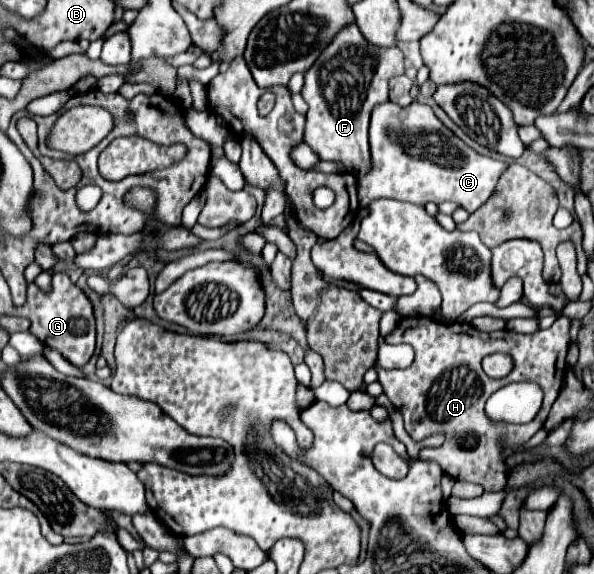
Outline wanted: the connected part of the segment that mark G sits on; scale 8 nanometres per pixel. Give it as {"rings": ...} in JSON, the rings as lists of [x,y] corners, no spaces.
{"rings":[[[52,273],[52,291],[44,293],[36,283],[28,283],[28,299],[20,307],[24,317],[30,319],[30,333],[40,339],[42,345],[60,351],[72,365],[84,367],[96,349],[96,321],[94,307],[86,293],[70,281],[66,273]]]}

